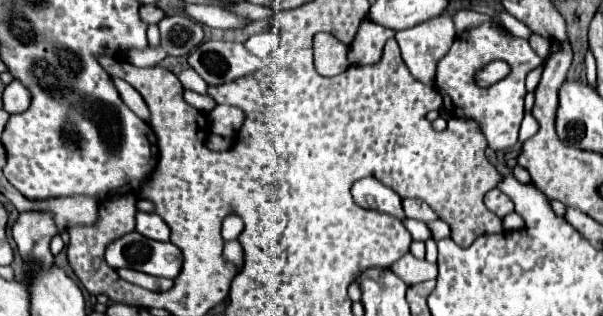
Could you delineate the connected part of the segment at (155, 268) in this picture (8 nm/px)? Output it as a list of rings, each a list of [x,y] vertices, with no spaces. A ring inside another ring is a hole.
[[[136,230],[106,246],[106,262],[112,268],[132,268],[152,276],[176,278],[182,270],[182,252],[172,242],[148,240]]]

